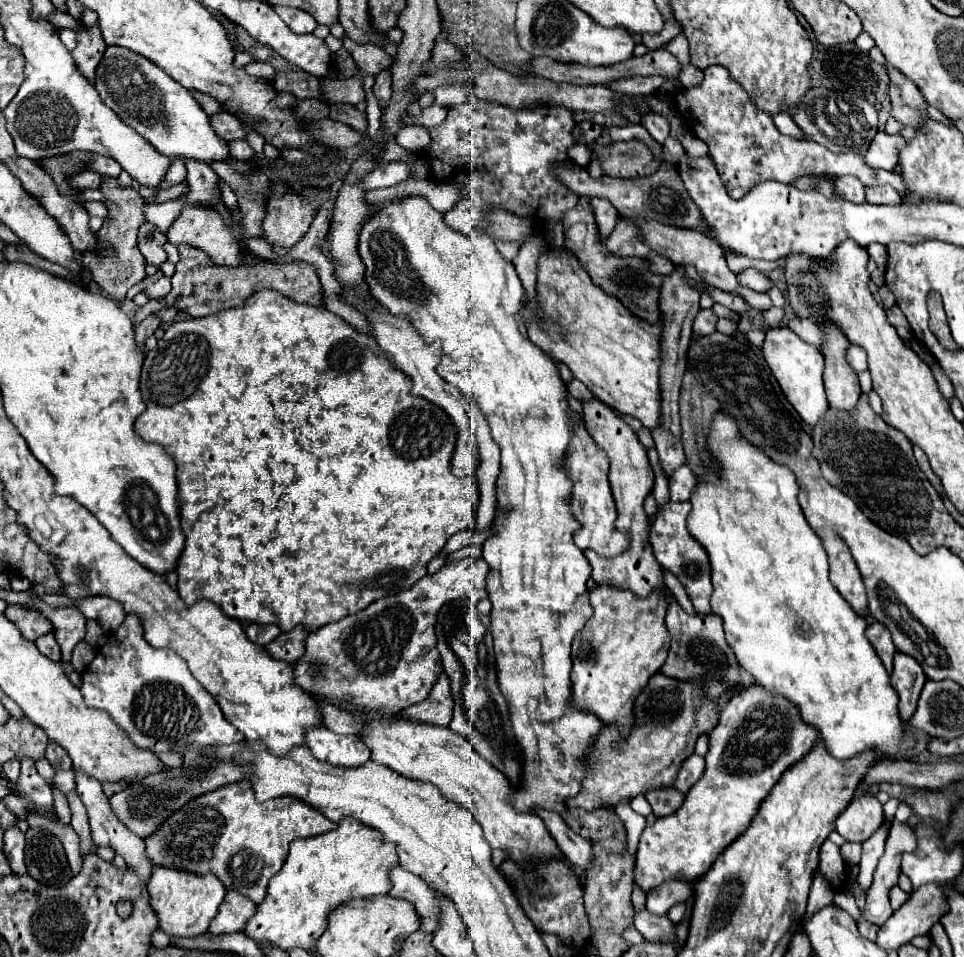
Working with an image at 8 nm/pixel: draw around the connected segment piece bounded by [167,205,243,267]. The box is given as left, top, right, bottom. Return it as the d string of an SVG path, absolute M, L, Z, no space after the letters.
M185 205L183 211L181 211L181 215L169 227L167 239L173 245L187 243L187 245L193 245L193 247L209 253L209 257L217 265L229 265L229 267L233 267L239 261L243 261L243 255L239 253L239 245L237 245L235 237L229 233L229 229L225 227L225 221L219 217L219 213L215 213L213 209L205 209L203 205Z

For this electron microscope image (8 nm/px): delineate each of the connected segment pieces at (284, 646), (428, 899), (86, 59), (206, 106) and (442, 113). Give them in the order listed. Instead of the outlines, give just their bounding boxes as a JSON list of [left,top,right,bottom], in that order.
[[265,625,309,663],[389,865,439,933],[71,25,107,81],[195,92,221,115],[405,105,447,129]]

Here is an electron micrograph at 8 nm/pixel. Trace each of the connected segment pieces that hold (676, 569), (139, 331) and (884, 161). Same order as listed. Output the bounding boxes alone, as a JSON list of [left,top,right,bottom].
[[651,501,713,613],[135,315,161,349],[863,131,905,171]]

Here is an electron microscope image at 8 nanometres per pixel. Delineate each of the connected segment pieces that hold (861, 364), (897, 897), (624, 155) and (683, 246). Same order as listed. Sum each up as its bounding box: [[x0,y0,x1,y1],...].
[[847,345,867,373],[889,885,909,911],[595,141,661,179],[637,221,773,311]]

